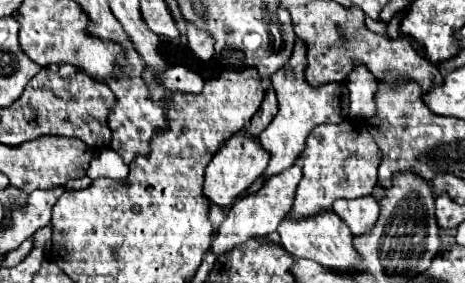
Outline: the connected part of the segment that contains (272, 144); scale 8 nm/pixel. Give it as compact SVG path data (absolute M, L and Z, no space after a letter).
M297 43L291 59L277 73L271 75L271 83L279 99L279 113L273 117L271 125L259 135L259 143L271 153L269 167L263 173L265 177L277 175L295 163L301 149L305 147L307 135L315 125L341 123L349 117L349 89L345 87L345 83L329 83L313 87L305 81L305 69L307 69L307 51L303 49L303 43Z

